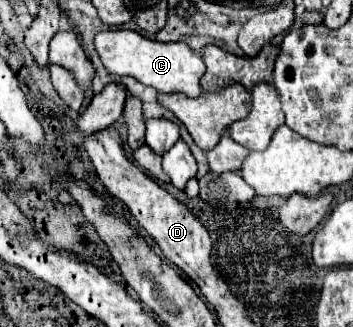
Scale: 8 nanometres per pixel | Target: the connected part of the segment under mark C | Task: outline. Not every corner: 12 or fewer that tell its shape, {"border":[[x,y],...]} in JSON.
{"border":[[103,30],[95,50],[109,74],[163,94],[201,94],[201,54],[183,42]]}

